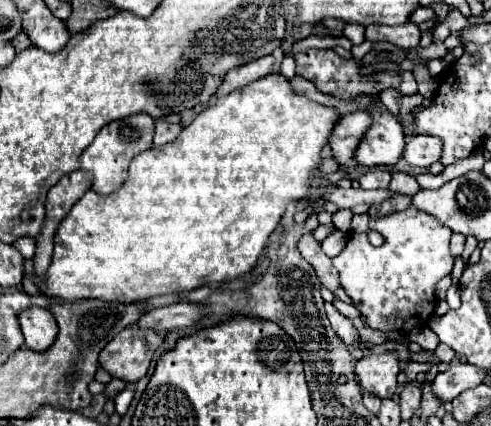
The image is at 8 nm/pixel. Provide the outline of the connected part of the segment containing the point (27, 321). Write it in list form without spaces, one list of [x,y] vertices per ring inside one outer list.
[[[30,307],[20,313],[20,327],[26,339],[26,347],[32,351],[46,351],[56,335],[58,325],[54,315],[44,307]]]

